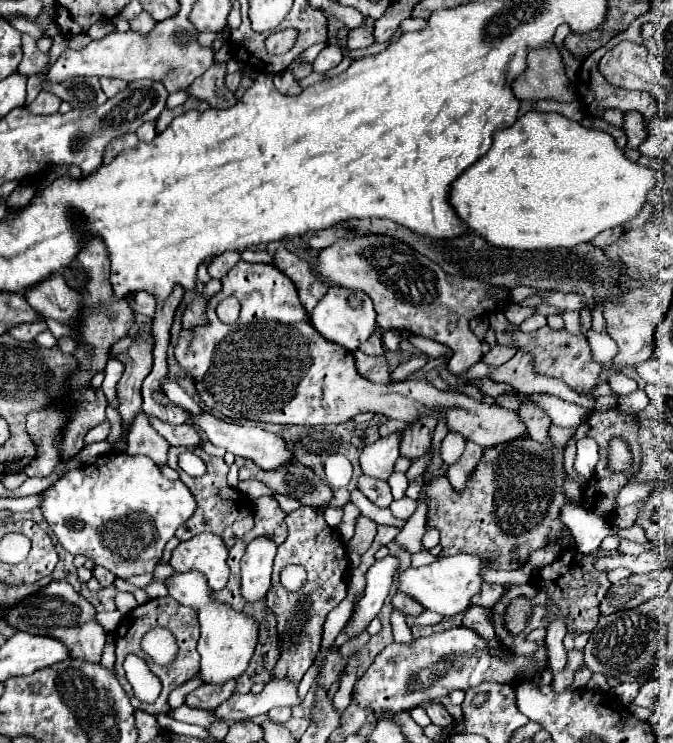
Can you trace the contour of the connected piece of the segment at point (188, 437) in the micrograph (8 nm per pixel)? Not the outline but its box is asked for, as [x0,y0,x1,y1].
[150,418,200,448]

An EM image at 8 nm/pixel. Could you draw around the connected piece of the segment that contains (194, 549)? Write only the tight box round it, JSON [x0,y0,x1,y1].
[170,534,230,590]

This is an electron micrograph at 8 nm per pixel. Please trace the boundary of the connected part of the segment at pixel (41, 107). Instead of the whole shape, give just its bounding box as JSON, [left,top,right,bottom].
[28,90,62,114]

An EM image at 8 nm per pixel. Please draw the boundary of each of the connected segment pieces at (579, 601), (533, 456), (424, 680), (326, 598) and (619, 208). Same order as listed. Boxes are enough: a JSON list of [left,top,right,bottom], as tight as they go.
[[492,548,622,634],[420,426,574,570],[354,628,546,714],[266,506,350,686],[450,110,656,250]]

